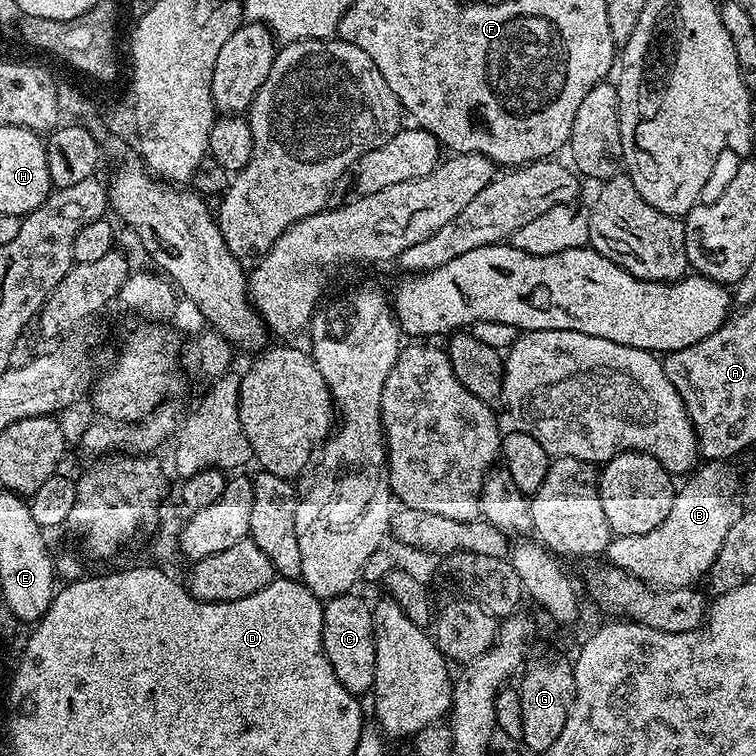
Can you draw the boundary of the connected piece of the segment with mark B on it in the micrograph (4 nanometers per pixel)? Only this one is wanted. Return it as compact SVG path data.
M695 476L685 488L677 491L674 506L670 508L670 514L666 514L666 522L662 522L662 526L654 526L650 534L616 536L608 543L606 559L611 567L621 568L645 584L662 588L686 588L695 585L699 576L701 579L707 574L742 508L732 497L730 477L703 480Z

